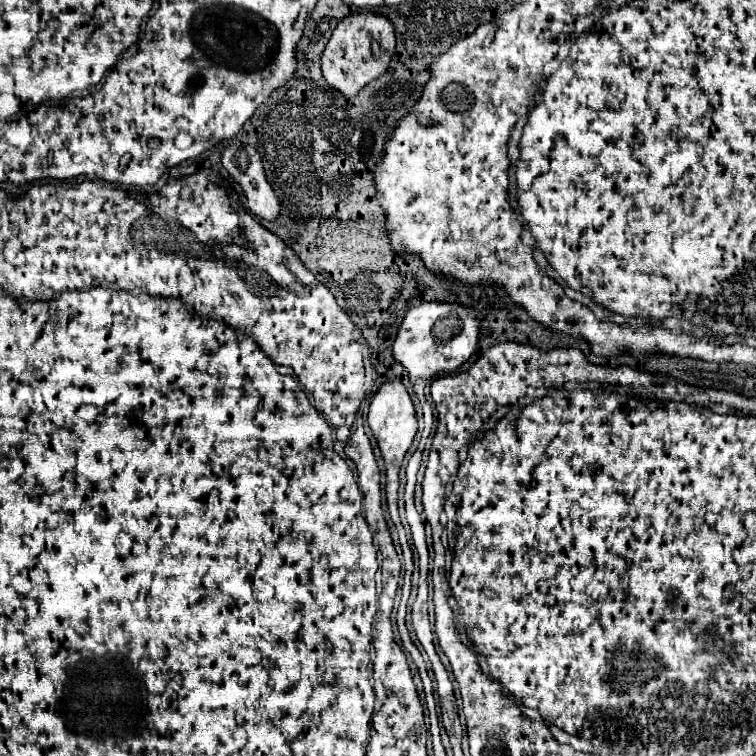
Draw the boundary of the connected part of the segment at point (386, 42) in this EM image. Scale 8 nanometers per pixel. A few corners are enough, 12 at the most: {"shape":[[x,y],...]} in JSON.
{"shape":[[370,11],[336,25],[322,75],[354,99],[386,73],[394,27]]}

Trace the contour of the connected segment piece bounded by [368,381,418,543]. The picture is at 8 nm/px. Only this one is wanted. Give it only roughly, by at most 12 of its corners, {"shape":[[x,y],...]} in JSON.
{"shape":[[400,381],[376,391],[368,425],[386,465],[388,513],[398,517],[398,471],[418,431]]}

